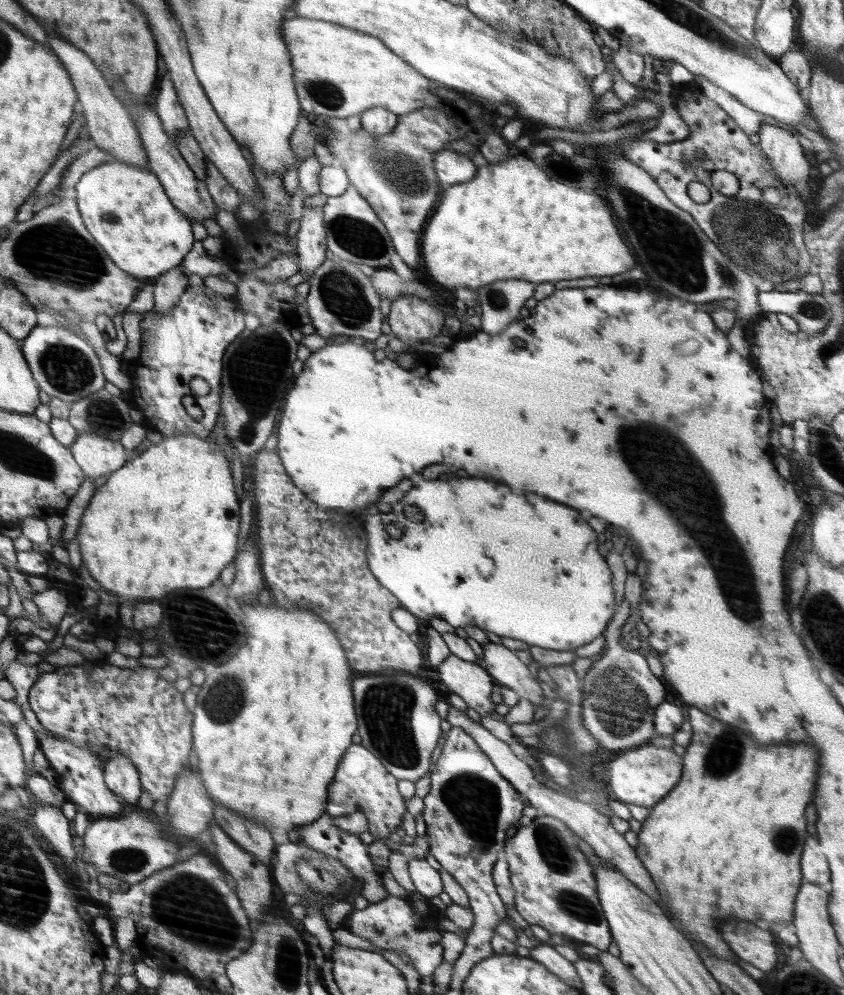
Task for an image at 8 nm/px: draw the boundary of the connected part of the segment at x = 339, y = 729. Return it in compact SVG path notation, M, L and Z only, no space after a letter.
M252 602L240 603L240 607L242 614L244 614L246 644L240 650L239 644L234 644L222 656L202 660L207 677L204 683L200 685L200 692L197 694L198 704L194 708L194 712L196 712L196 728L192 728L192 732L196 732L194 759L200 772L200 779L204 782L204 788L216 804L232 808L240 816L246 816L246 820L258 820L258 822L270 820L274 824L274 828L292 830L296 826L304 826L304 824L315 822L320 815L325 814L327 803L324 804L324 802L328 800L328 786L330 786L330 782L336 774L340 758L344 756L346 748L352 746L350 736L356 734L356 714L354 714L354 702L352 702L352 690L350 690L350 674L352 672L350 672L348 660L344 656L344 650L340 648L340 642L334 636L334 632L328 628L328 624L324 624L310 610L300 610L300 608L286 610L279 604L276 604L276 606L262 606L262 604L254 606Z

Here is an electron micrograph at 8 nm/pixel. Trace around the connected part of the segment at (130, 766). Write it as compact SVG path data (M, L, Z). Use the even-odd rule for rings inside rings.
M122 755L112 756L106 763L104 777L107 778L108 789L121 796L130 806L138 803L143 786L135 764Z

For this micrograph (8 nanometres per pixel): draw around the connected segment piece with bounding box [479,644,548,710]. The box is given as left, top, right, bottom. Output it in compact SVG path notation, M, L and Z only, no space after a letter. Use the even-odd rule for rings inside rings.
M484 644L481 647L483 657L479 663L496 677L499 684L511 688L519 697L527 698L535 710L541 706L548 707L536 676L530 674L528 667L512 650L498 644Z

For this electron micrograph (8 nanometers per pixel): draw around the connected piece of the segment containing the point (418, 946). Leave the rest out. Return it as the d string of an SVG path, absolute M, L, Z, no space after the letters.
M387 896L378 902L370 903L362 910L353 910L342 922L342 927L368 940L372 946L380 950L396 950L404 952L416 972L421 977L433 976L434 971L443 963L442 934L445 932L439 918L446 917L432 908L429 901L424 908L416 908L414 901L396 896Z

